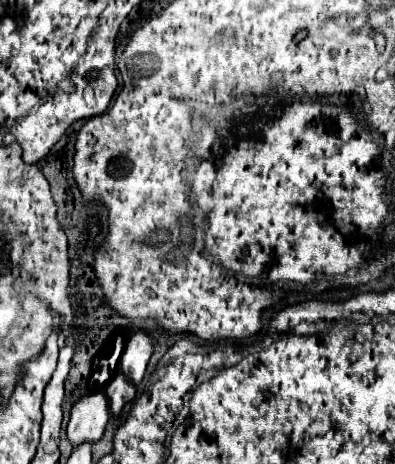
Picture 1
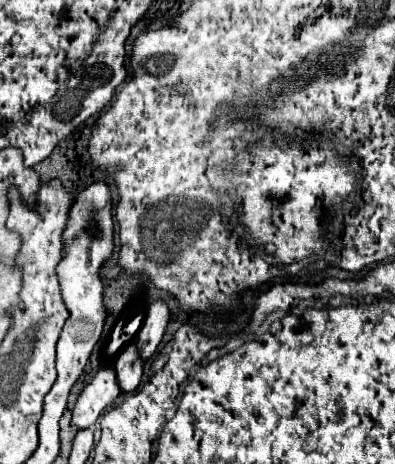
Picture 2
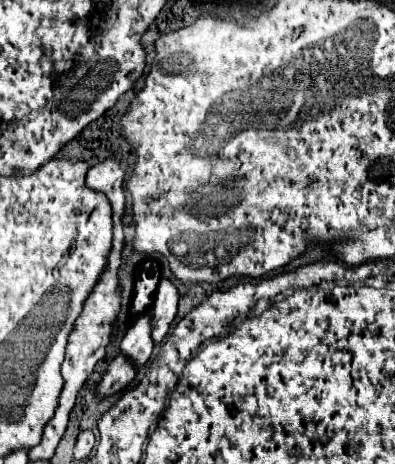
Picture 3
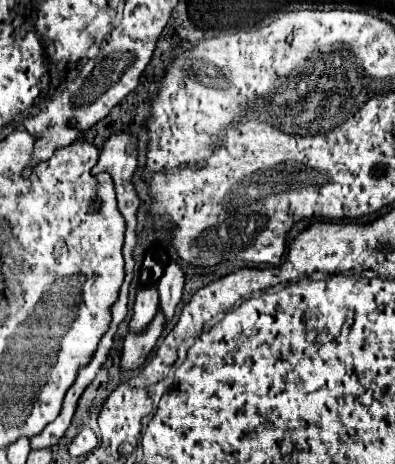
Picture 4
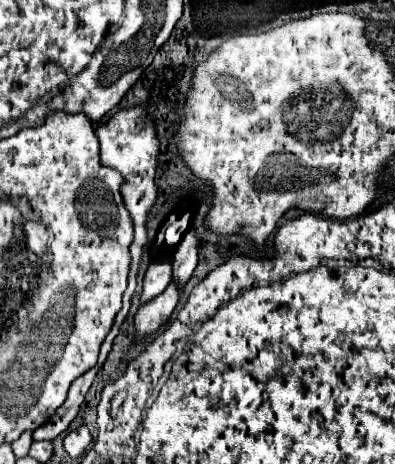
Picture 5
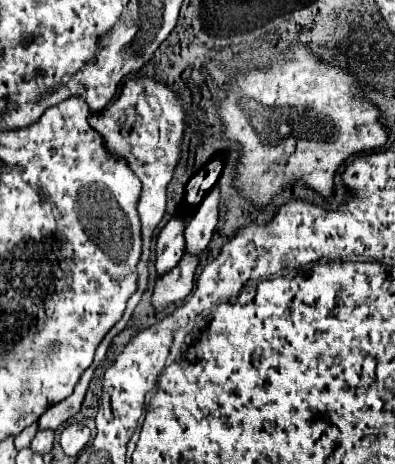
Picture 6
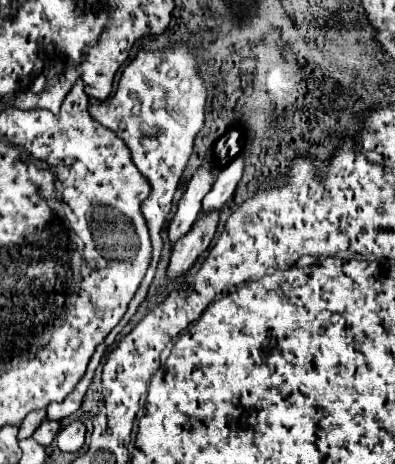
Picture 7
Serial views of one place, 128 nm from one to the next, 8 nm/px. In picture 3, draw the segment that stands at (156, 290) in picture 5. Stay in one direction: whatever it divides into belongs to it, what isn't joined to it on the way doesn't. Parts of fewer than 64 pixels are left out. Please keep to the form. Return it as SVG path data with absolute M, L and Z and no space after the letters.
M150 312L138 314L138 316L130 322L128 332L126 332L126 336L124 336L122 344L120 344L122 354L126 354L126 356L136 364L136 368L142 368L142 366L146 364L146 360L150 358L152 348L154 348L150 324L152 324Z

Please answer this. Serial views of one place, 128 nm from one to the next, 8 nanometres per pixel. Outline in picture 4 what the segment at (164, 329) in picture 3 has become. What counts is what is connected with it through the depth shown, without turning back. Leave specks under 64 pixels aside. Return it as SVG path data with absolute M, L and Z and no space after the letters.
M174 262L170 264L160 282L158 282L158 294L160 294L160 310L164 312L166 320L172 320L174 316L174 308L176 304L180 302L180 296L182 296L182 288L184 288L184 280L186 280L186 274L184 274L184 268Z

